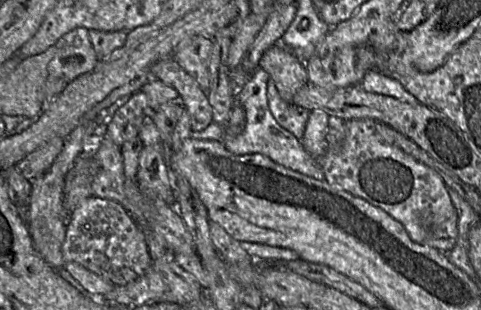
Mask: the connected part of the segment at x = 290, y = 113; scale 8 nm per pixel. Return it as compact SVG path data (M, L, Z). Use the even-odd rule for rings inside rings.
M270 79L267 86L268 106L277 123L302 140L310 110L284 101Z

